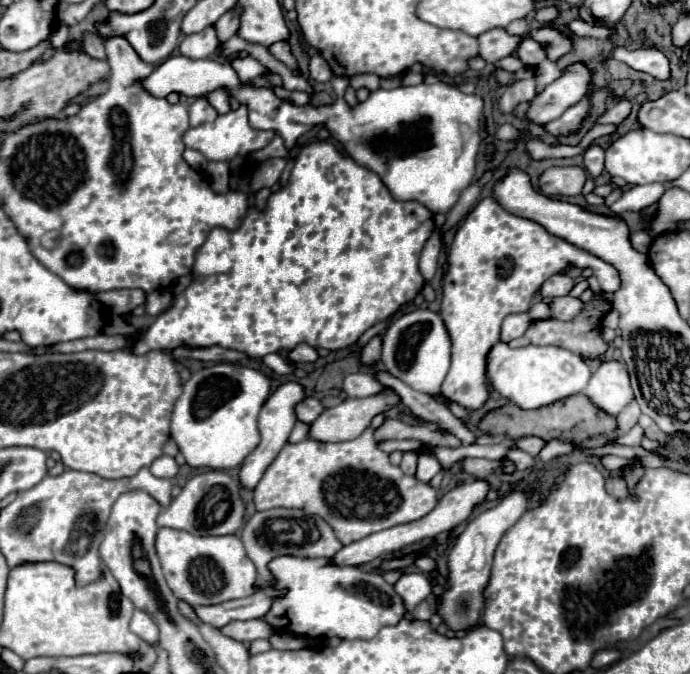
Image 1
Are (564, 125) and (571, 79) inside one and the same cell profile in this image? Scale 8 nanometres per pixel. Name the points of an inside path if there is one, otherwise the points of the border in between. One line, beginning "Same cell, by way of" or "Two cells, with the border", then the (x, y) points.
Two cells, with the border (544, 127), (554, 120), (559, 120), (560, 116), (564, 115), (564, 112), (575, 107), (587, 95)

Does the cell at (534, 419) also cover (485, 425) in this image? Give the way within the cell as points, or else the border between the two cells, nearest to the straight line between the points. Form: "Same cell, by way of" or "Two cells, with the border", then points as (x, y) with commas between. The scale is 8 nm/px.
Same cell, by way of (510, 424)

